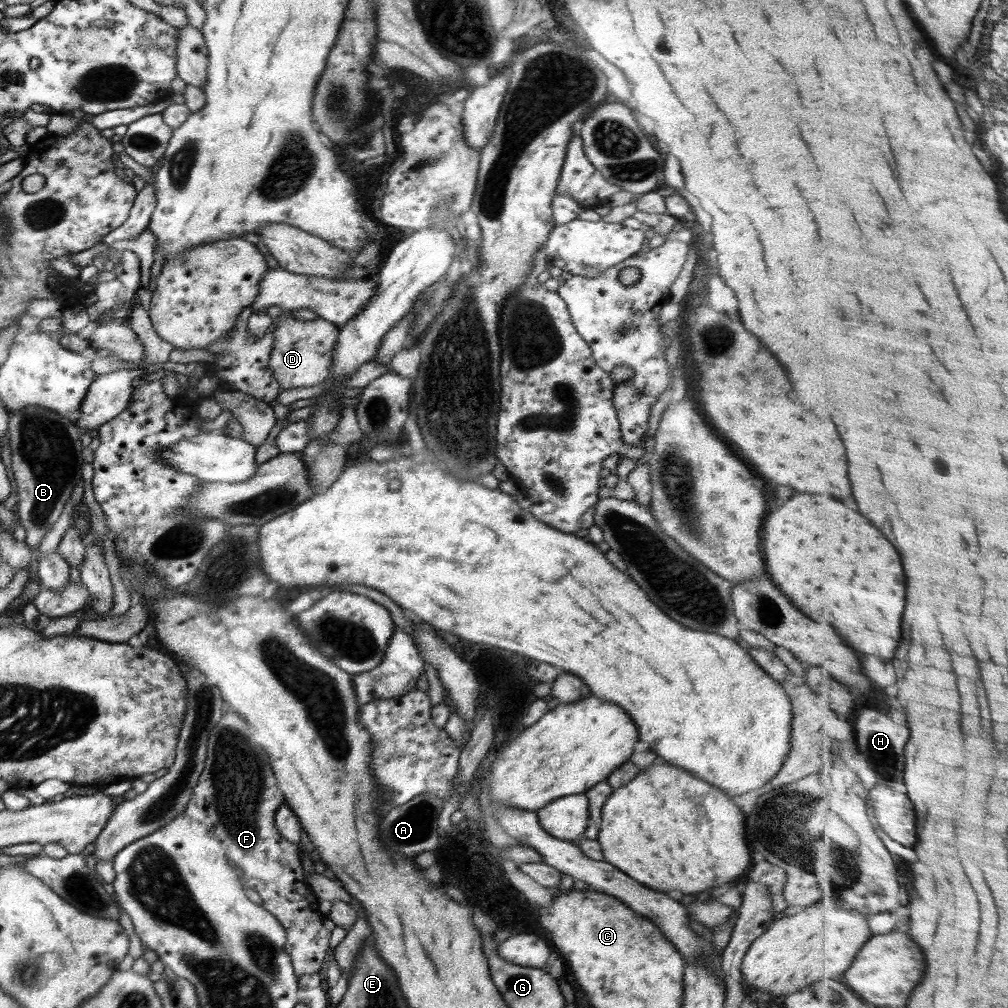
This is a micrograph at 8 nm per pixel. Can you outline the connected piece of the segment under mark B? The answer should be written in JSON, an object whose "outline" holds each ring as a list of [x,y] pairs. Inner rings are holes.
{"outline":[[[27,406],[9,413],[10,450],[12,451],[12,470],[16,479],[20,501],[18,505],[18,525],[26,531],[26,545],[38,549],[44,535],[59,520],[65,510],[72,490],[82,478],[82,443],[80,428],[70,419],[57,412]]]}

